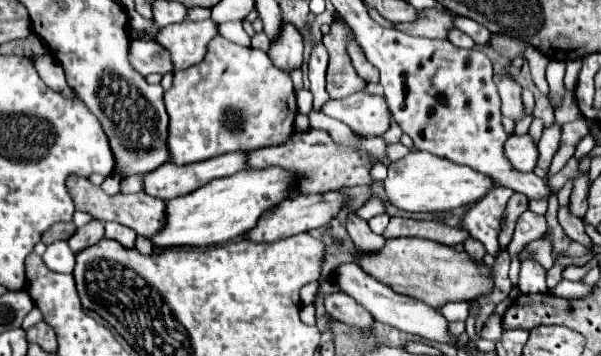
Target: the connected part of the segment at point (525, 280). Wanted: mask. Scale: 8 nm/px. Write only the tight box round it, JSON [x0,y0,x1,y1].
[517,259,549,293]

